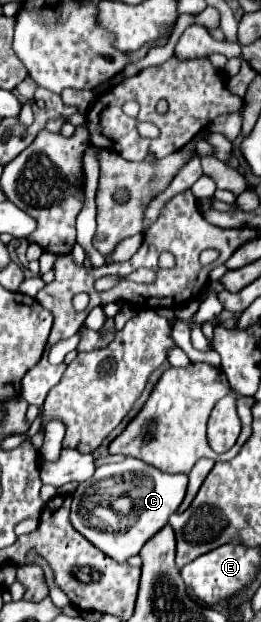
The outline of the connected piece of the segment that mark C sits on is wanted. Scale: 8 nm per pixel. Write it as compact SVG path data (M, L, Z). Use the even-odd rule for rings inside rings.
M132 457L124 459L122 463L106 463L96 469L92 479L80 483L78 489L72 493L74 501L70 521L74 529L80 531L90 543L94 543L102 553L118 563L124 563L130 557L138 555L144 543L150 541L168 523L172 513L176 513L186 495L186 485L188 477L184 473L164 473ZM120 497L128 497L130 507L120 511L110 507ZM98 507L104 507L104 519L100 517ZM108 509L114 511L118 521L106 521Z

